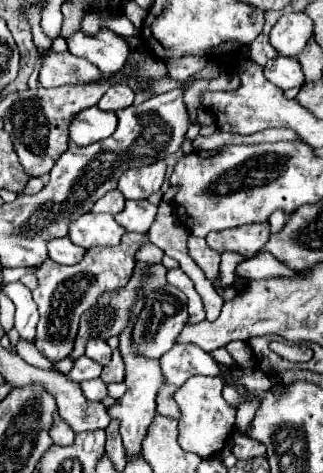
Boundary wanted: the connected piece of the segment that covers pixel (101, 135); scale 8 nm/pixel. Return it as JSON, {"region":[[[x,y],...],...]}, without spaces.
{"region":[[[98,106],[86,108],[74,116],[70,122],[70,142],[76,146],[88,146],[98,140],[104,140],[106,136],[114,134],[116,130],[116,114],[114,112],[104,112]]]}

